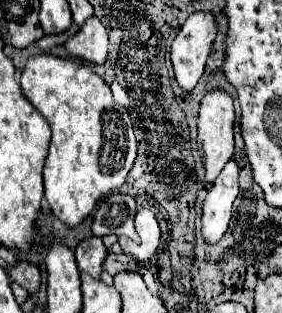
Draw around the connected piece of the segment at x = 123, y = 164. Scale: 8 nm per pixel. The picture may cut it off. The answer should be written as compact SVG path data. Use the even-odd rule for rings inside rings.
M54 55L30 57L22 71L20 85L24 97L32 103L32 107L36 107L36 111L42 113L52 129L50 153L44 167L44 197L56 219L60 219L68 227L78 227L90 213L94 213L98 203L108 193L116 193L118 187L124 185L136 159L136 137L132 119L128 117L128 111L120 109L114 103L112 91L106 81L98 77L90 65L76 63L72 59L60 59ZM100 153L104 153L104 171L100 167Z

